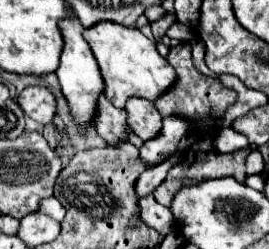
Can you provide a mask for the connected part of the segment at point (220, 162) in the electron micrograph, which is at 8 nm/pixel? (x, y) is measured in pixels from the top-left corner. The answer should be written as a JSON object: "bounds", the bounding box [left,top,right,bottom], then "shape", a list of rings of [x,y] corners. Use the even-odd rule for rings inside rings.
{"bounds":[153,42,249,207],"shape":[[[181,42],[179,46],[171,48],[167,60],[175,68],[177,80],[165,94],[161,94],[155,100],[155,106],[157,106],[161,116],[185,118],[191,124],[191,134],[193,134],[193,142],[187,148],[187,152],[183,154],[183,160],[169,170],[167,178],[153,192],[158,203],[169,207],[175,192],[183,184],[197,184],[197,180],[211,180],[211,178],[223,178],[223,176],[235,176],[239,182],[245,182],[245,176],[247,176],[245,174],[245,158],[247,158],[249,150],[237,150],[231,154],[221,154],[215,148],[215,136],[219,132],[219,122],[223,120],[225,110],[231,104],[235,104],[235,100],[237,100],[235,90],[221,86],[217,78],[209,78],[193,66],[189,42]]]}

